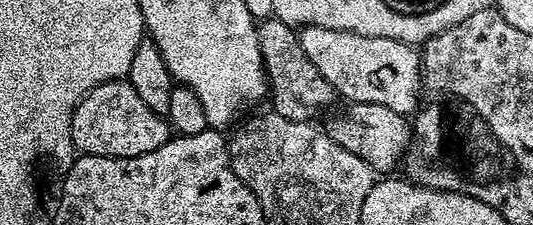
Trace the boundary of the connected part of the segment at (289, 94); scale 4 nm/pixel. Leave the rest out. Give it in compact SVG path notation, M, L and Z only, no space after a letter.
M277 18L264 20L258 24L258 41L266 71L268 100L274 103L271 104L273 112L292 122L307 122L317 112L335 107L334 87L328 78L324 78L324 74L320 74L320 70L316 70L316 66L312 66L312 62L308 62L308 54L304 54L304 46L300 46L300 38L295 29Z

